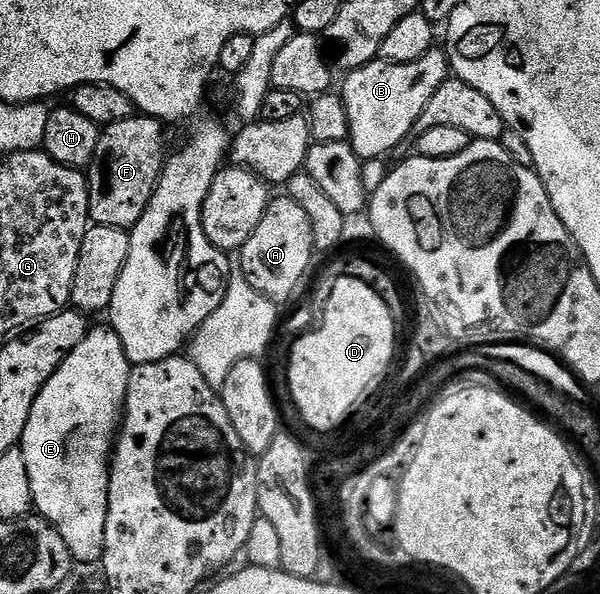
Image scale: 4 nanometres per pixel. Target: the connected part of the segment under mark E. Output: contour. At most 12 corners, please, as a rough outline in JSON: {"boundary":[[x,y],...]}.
{"boundary":[[89,328],[19,449],[35,512],[73,562],[104,556],[108,474],[132,374]]}

